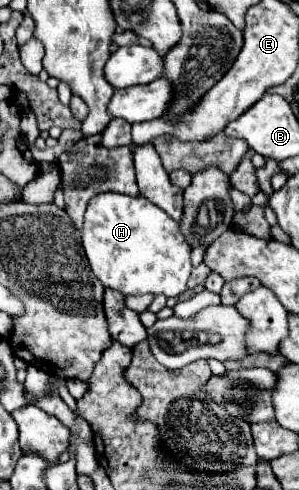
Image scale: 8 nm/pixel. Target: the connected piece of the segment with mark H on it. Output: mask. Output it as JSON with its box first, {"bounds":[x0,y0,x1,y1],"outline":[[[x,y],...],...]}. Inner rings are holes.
{"bounds":[81,195,191,297],"outline":[[[95,195],[85,211],[81,241],[89,265],[103,287],[123,295],[153,293],[165,297],[177,297],[187,289],[191,247],[181,235],[179,223],[141,195]]]}

